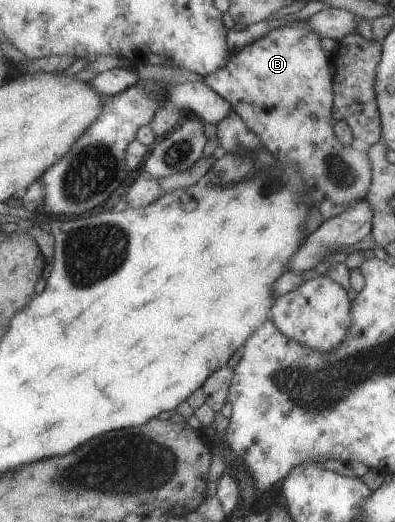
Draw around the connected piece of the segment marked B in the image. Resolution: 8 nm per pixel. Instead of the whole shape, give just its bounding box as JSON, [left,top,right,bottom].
[204,20,372,205]

